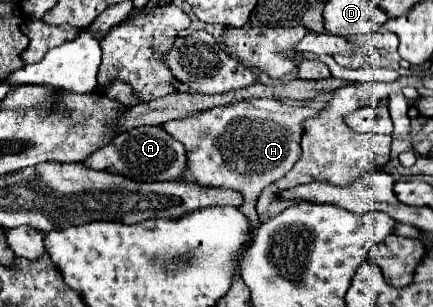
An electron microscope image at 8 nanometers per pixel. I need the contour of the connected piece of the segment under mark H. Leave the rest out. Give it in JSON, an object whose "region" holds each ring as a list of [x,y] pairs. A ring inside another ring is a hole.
{"region":[[[249,98],[195,112],[181,120],[169,120],[161,128],[185,146],[187,168],[181,180],[187,184],[231,188],[239,192],[243,198],[239,210],[249,220],[249,234],[255,234],[261,224],[255,202],[265,186],[283,178],[299,160],[301,122],[315,114],[315,108],[287,106],[277,98]]]}

